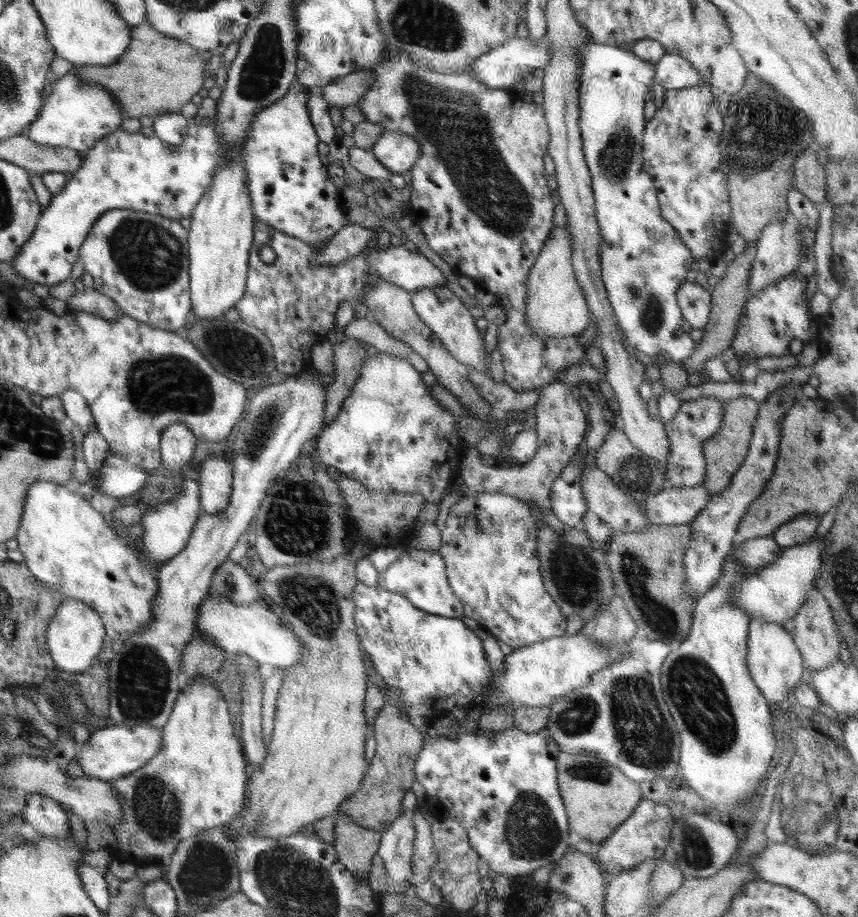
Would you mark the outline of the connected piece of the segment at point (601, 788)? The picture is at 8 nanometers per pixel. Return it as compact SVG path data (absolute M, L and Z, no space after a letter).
M559 752L557 760L558 787L564 801L569 830L590 841L601 844L620 826L642 800L640 786L629 780L608 761L587 754Z

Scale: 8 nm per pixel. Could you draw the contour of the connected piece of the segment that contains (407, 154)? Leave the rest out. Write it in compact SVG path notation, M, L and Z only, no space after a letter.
M384 130L371 150L391 174L410 170L421 154L418 141L404 131Z

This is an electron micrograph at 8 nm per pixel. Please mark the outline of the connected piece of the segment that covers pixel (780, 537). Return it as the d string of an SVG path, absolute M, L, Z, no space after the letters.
M803 515L794 518L794 520L779 526L772 537L776 544L785 548L792 548L792 546L810 542L816 534L820 520L822 520L822 515Z

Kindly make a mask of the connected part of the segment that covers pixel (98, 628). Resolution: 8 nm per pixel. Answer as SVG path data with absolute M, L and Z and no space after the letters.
M67 597L59 606L47 630L47 646L50 648L52 658L55 658L57 668L77 674L93 664L95 656L100 654L106 641L106 627L99 611L72 597Z

